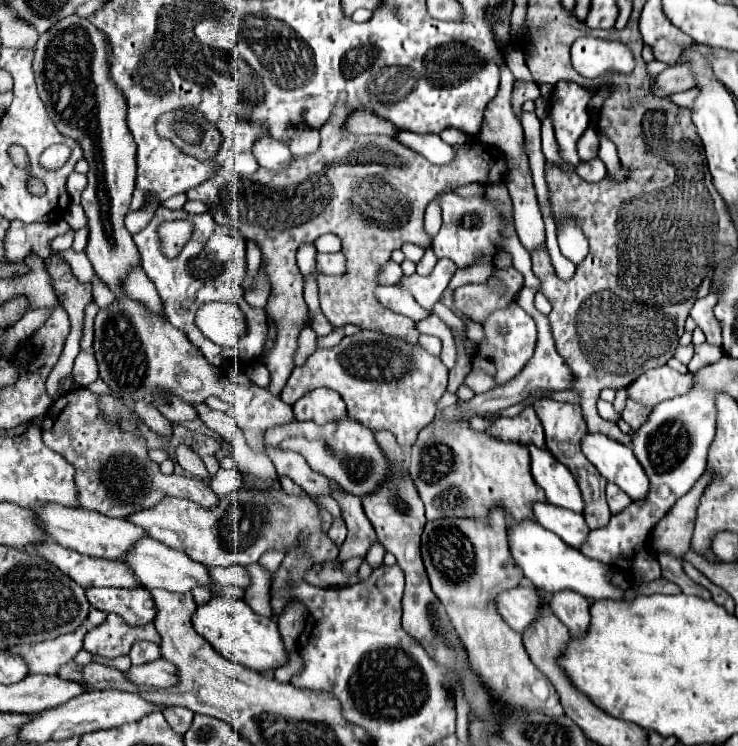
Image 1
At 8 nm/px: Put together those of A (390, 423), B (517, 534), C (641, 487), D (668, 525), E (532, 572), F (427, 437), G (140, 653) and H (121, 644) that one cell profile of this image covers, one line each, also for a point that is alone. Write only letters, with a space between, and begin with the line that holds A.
A
B E
C
D
F
G
H

